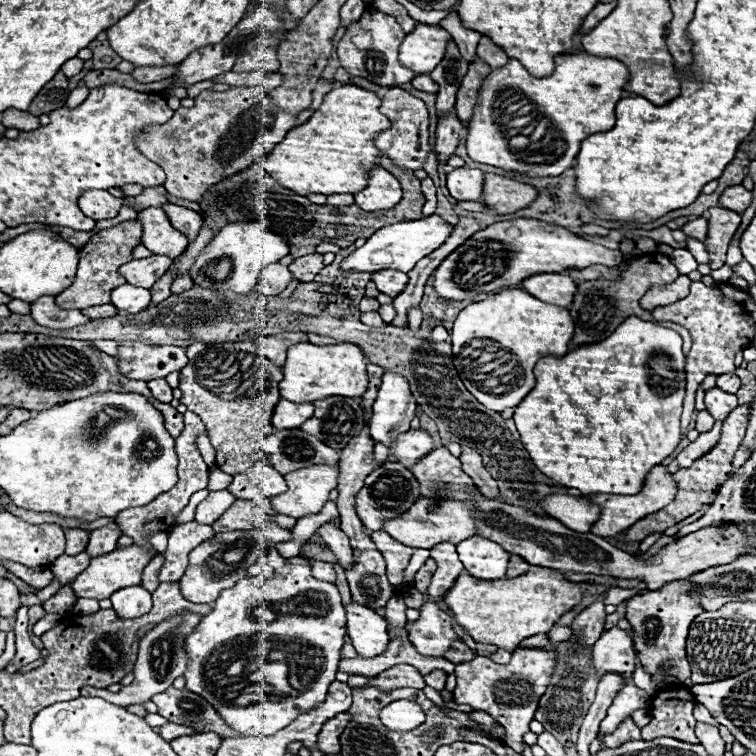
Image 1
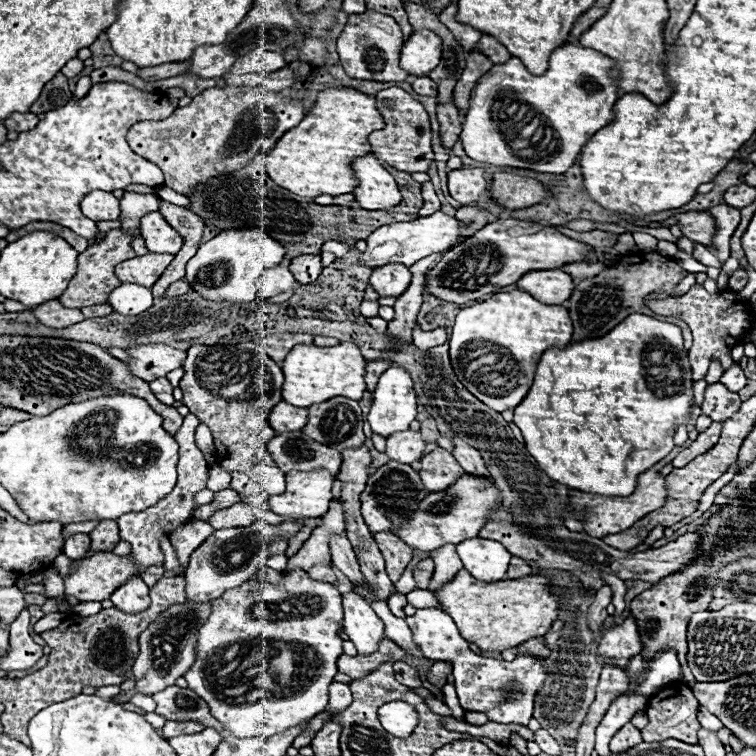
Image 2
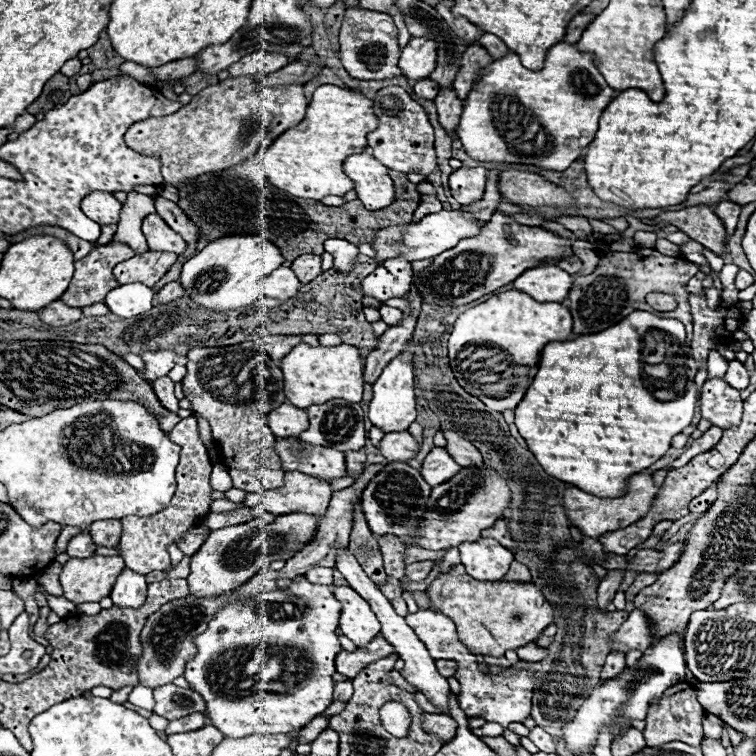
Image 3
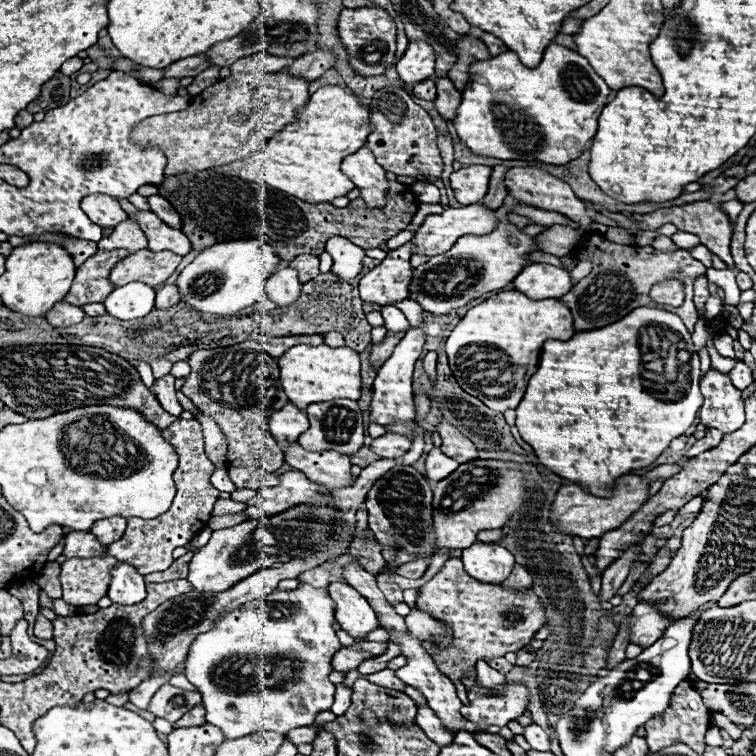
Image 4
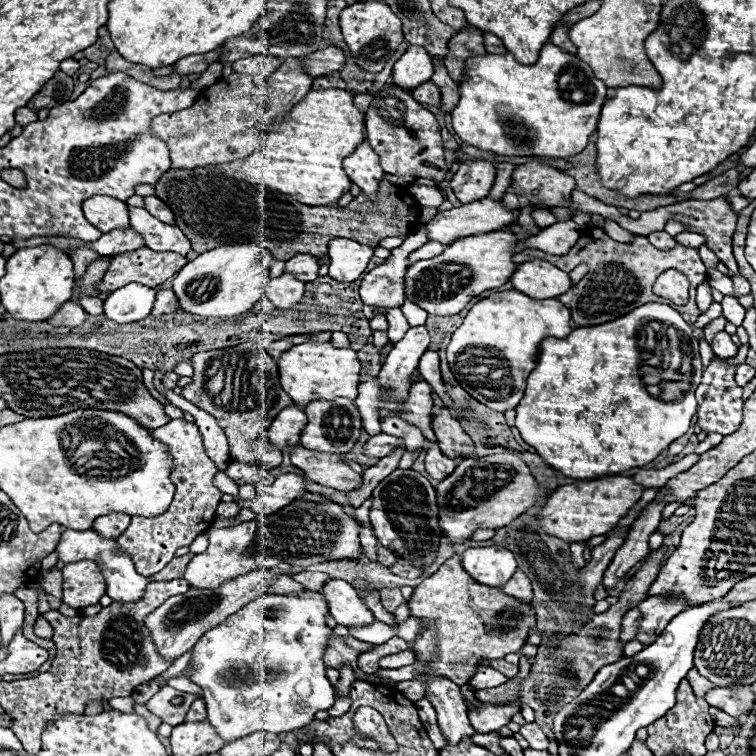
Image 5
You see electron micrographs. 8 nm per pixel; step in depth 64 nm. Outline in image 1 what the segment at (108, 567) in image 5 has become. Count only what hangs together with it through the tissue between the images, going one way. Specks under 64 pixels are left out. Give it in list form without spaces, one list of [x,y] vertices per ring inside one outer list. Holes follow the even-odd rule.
[[[68,528],[66,530],[66,554],[76,556],[86,550],[88,544],[88,532],[80,528]],[[126,586],[110,596],[112,608],[116,610],[118,616],[122,618],[138,618],[150,612],[152,608],[152,598],[150,592],[144,586]]]

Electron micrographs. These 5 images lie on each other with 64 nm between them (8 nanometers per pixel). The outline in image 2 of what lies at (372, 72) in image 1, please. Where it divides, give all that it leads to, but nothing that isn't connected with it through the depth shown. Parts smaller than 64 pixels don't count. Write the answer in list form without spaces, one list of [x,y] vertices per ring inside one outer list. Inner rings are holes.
[[[366,10],[358,16],[348,16],[348,22],[338,38],[338,56],[346,74],[358,80],[376,80],[376,82],[402,82],[408,78],[408,72],[398,66],[402,32],[394,18]]]

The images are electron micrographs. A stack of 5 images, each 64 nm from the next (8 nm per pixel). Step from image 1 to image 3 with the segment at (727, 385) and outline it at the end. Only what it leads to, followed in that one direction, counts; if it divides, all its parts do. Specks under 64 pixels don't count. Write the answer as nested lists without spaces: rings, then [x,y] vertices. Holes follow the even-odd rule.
[[[732,360],[732,362],[730,362],[730,368],[728,368],[724,380],[726,380],[728,384],[732,384],[734,388],[738,388],[738,390],[744,390],[744,388],[750,384],[748,370],[746,370],[744,364],[738,362],[738,360]]]

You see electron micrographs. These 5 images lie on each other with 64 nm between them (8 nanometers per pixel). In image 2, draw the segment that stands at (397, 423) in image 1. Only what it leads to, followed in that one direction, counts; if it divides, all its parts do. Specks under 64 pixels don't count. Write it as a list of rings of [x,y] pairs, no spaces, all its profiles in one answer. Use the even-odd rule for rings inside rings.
[[[390,366],[378,380],[368,422],[372,432],[390,436],[408,430],[416,418],[416,392],[412,378],[402,366]]]

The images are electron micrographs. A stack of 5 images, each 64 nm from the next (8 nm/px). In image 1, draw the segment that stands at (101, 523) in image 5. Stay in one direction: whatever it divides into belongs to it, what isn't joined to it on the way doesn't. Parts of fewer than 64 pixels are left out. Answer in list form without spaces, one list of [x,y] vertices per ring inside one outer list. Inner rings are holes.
[[[106,524],[98,530],[92,530],[90,532],[90,542],[88,542],[88,556],[94,558],[94,556],[102,556],[102,554],[108,554],[116,548],[118,544],[118,538],[120,538],[120,528],[118,524]]]

